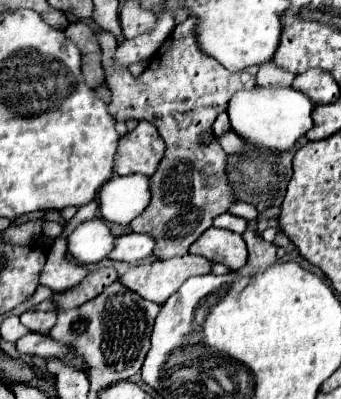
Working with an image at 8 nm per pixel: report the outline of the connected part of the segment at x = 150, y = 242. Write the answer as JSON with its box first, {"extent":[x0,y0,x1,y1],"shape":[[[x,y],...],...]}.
{"extent":[108,233,154,263],"shape":[[[128,233],[116,239],[114,251],[108,255],[114,261],[128,261],[136,263],[140,259],[154,255],[154,237],[148,233]]]}

